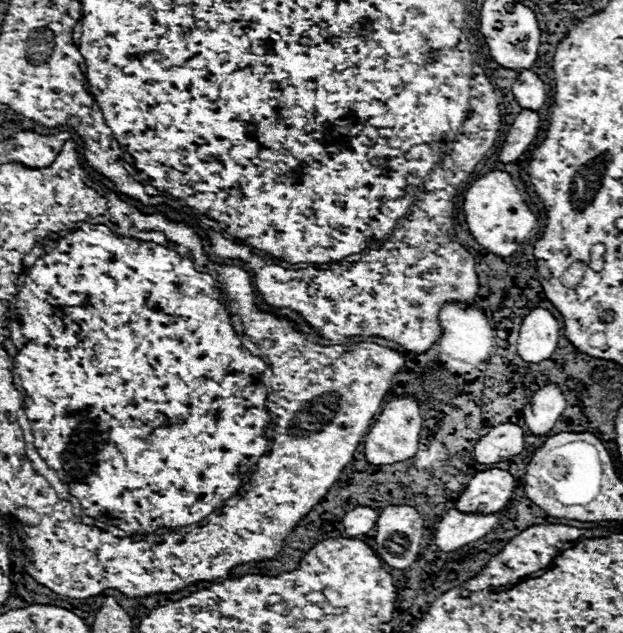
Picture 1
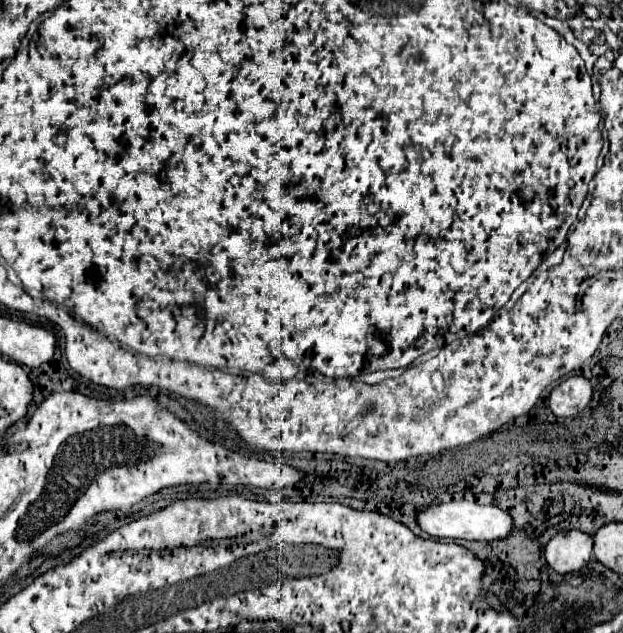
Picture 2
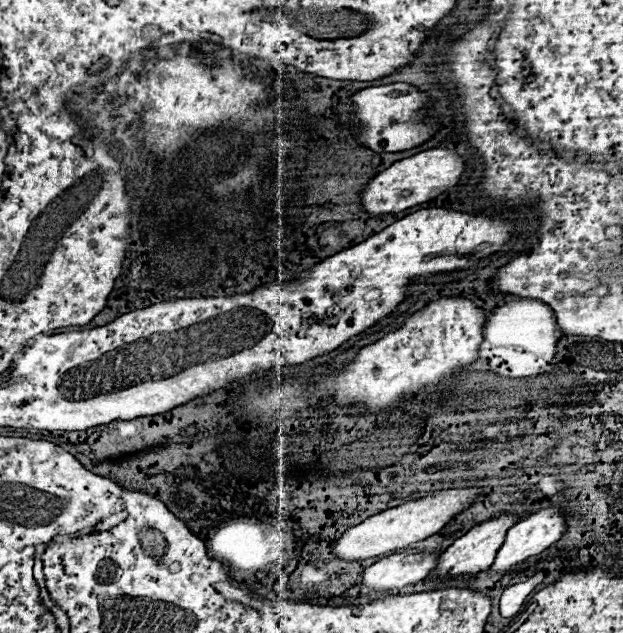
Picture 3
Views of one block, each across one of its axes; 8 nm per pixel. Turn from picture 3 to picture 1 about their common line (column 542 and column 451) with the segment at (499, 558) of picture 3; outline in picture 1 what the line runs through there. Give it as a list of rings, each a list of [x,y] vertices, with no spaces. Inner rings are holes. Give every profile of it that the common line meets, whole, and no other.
[[[456,508],[448,510],[444,518],[436,526],[436,546],[444,552],[454,552],[468,542],[480,540],[486,536],[496,524],[498,524],[500,514],[464,514]]]

